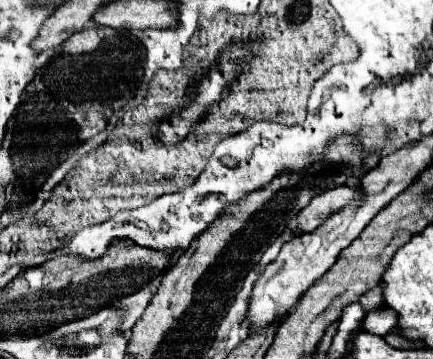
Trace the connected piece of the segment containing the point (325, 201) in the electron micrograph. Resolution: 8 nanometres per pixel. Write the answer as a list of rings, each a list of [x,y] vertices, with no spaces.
[[[339,185],[339,187],[335,187],[335,189],[331,189],[323,195],[317,195],[299,213],[295,229],[303,231],[303,233],[309,233],[309,231],[317,229],[329,215],[341,211],[351,201],[361,201],[363,197],[365,197],[365,193],[361,193],[359,187],[347,187],[347,185]]]

